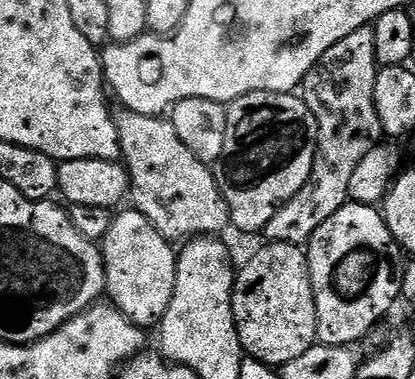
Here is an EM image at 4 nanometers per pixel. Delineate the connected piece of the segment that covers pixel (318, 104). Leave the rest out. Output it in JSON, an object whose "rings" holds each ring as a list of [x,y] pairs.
{"rings":[[[367,26],[350,33],[350,37],[338,41],[338,45],[330,45],[304,78],[302,98],[310,113],[314,113],[318,125],[314,169],[310,169],[306,185],[302,185],[296,196],[274,213],[274,221],[264,227],[262,235],[267,242],[307,244],[318,225],[330,221],[338,209],[349,203],[350,180],[354,178],[358,164],[366,153],[381,146],[384,135],[374,105],[377,70],[374,33],[372,27]]]}

